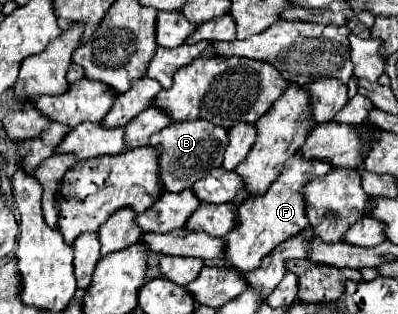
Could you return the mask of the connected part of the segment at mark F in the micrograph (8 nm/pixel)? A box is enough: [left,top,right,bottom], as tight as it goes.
[224,151,332,273]

